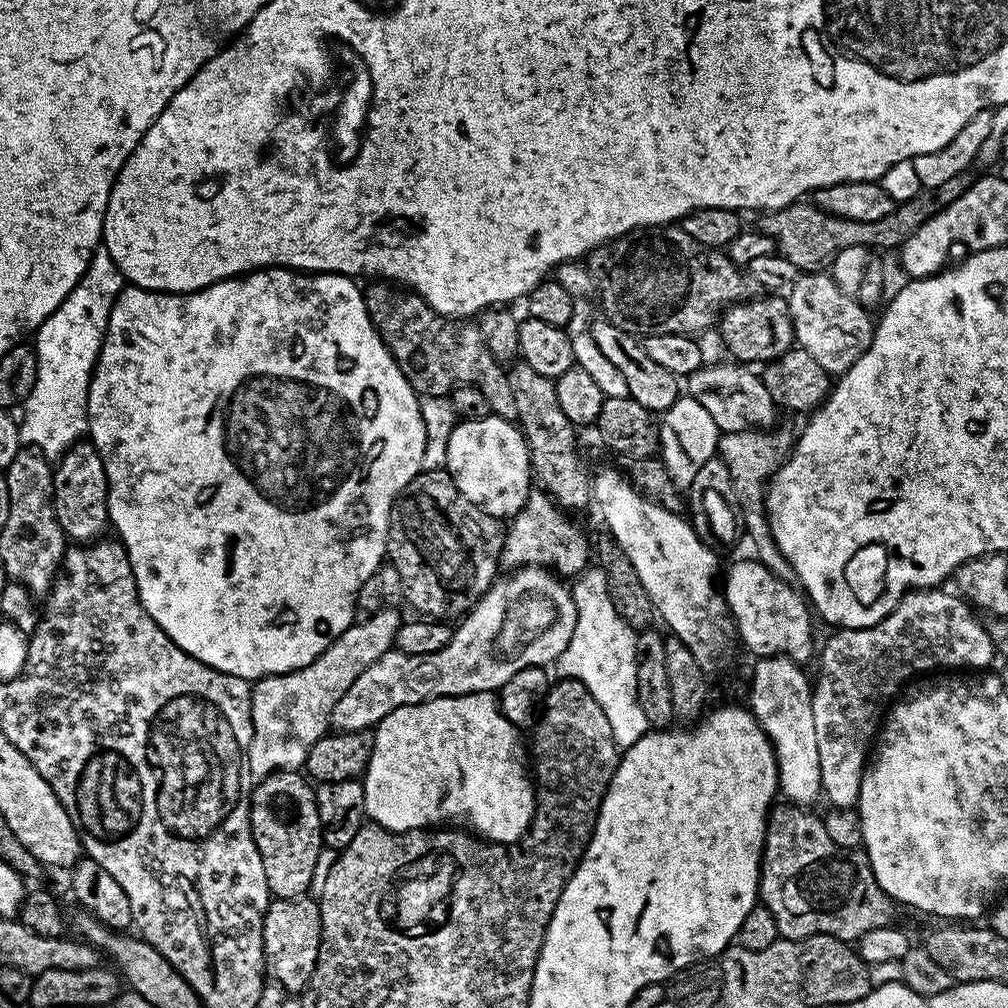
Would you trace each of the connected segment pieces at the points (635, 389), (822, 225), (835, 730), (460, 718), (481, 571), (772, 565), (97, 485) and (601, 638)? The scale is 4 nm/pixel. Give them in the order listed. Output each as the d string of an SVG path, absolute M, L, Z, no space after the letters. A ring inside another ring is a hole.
M597 318L590 325L590 331L594 342L598 344L598 350L602 350L602 355L622 374L622 378L626 381L626 390L632 400L638 402L638 406L653 414L663 414L680 399L681 381L674 374L670 374L670 370L665 370L664 367L658 366L658 362L652 361L650 354L646 354L643 343L632 333L603 318Z
M968 174L949 178L943 186L921 188L914 198L897 203L886 214L886 218L878 218L878 222L854 222L843 220L822 211L811 202L797 202L789 204L787 208L768 210L758 224L759 231L768 235L775 241L775 251L784 256L801 272L823 272L831 269L834 258L842 254L849 246L862 246L869 250L896 250L904 244L922 222L934 218L950 202L954 202L972 184L973 177ZM805 203L805 204L804 204Z
M944 590L908 592L892 613L882 618L882 622L869 628L833 631L833 636L824 644L824 653L820 656L820 677L817 680L815 677L812 690L812 709L814 734L818 734L822 796L833 808L856 808L859 805L862 777L870 760L869 749L873 747L874 737L881 727L886 705L911 676L928 672L931 668L984 668L991 662L992 656L997 655L987 627L983 623L980 625L980 616L959 595L951 596L940 591Z
M475 692L474 694L462 694L461 696L443 696L427 700L421 704L402 706L374 728L374 750L368 763L368 770L362 777L364 786L364 810L367 819L373 824L380 824L391 832L414 832L417 830L428 830L433 826L444 826L447 820L453 820L456 824L465 824L465 829L479 834L485 841L493 844L515 844L527 834L532 824L532 815L536 809L536 789L533 777L530 775L530 760L526 755L526 744L520 741L521 729L508 721L506 714L502 714L500 701L493 693Z
M444 468L429 472L421 470L394 502L388 523L387 559L401 574L404 600L417 608L424 618L460 618L473 608L480 597L497 579L496 568L501 567L500 552L504 549L505 533L497 517L486 514L470 502L452 481L452 475Z
M786 426L770 436L763 429L744 429L740 432L727 432L721 435L717 455L726 462L728 476L731 478L732 492L736 502L740 505L742 524L752 535L752 544L756 547L755 559L764 564L780 580L791 581L793 579L792 567L786 562L786 558L778 550L778 546L772 541L772 532L768 528L768 518L764 510L764 493L768 480L773 473L785 463L791 447L795 443L795 431Z
M76 442L55 461L53 510L65 537L72 542L95 542L109 531L108 479L100 452L90 442Z
M602 570L592 571L585 571L571 585L570 591L576 607L574 634L566 650L562 650L559 660L555 661L554 668L560 671L561 677L582 682L582 686L594 694L598 706L602 706L610 722L617 748L623 750L634 746L634 742L641 740L650 728L646 714L642 714L642 706L638 706L634 658L637 633L620 617L618 610L614 610L606 574Z

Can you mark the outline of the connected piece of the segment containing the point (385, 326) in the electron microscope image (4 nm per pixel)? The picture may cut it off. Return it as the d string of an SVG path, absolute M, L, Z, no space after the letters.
M388 282L373 284L376 285L367 289L364 298L368 317L388 347L388 353L396 359L406 382L410 382L417 394L448 396L458 384L474 386L482 390L486 402L490 402L492 415L504 420L516 420L513 391L507 381L505 365L497 362L490 350L486 350L480 329L471 319L438 314L411 290L401 290Z

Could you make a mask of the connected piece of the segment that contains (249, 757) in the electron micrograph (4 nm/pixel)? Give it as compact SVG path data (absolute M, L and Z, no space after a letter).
M385 606L367 618L360 618L364 620L357 619L330 646L326 646L326 650L318 654L310 666L277 676L263 676L252 684L252 741L246 750L246 772L249 777L263 778L272 772L295 772L307 765L310 750L329 731L338 698L342 698L342 694L346 694L346 690L358 682L358 674L374 666L374 662L378 662L378 658L387 652L393 651L402 623L400 614L397 609Z

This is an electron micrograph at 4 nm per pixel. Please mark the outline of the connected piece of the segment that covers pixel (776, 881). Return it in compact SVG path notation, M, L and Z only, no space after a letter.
M780 802L769 811L768 832L764 836L764 858L760 862L759 899L763 907L774 914L781 937L801 940L807 936L833 936L849 942L859 941L862 934L875 928L887 928L898 911L897 905L878 886L874 870L863 850L845 851L826 834L826 826L819 815L799 804Z

